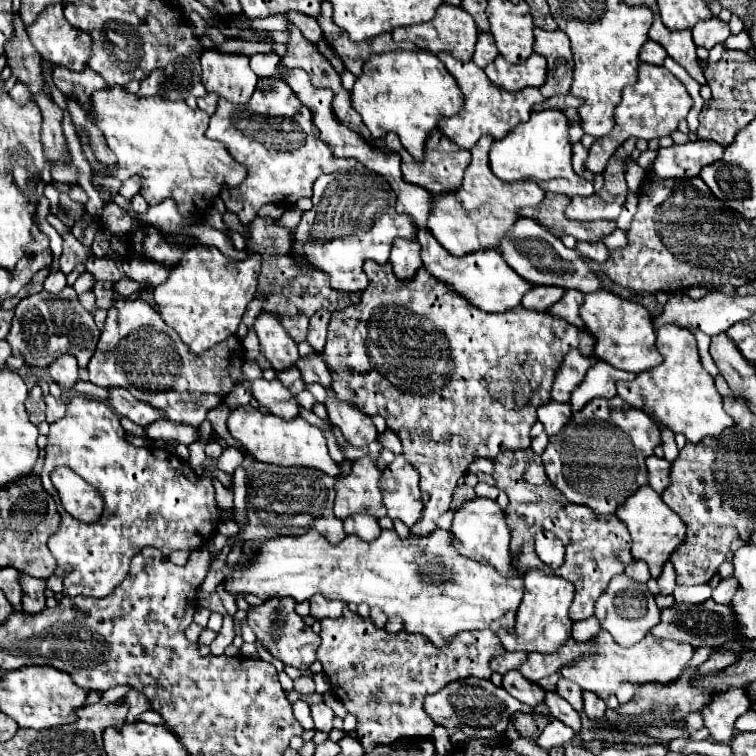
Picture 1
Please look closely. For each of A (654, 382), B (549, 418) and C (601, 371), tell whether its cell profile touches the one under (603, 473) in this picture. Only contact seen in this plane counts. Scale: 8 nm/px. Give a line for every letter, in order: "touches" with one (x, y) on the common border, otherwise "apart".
A: touches (637, 408)
B: touches (563, 427)
C: touches (594, 398)

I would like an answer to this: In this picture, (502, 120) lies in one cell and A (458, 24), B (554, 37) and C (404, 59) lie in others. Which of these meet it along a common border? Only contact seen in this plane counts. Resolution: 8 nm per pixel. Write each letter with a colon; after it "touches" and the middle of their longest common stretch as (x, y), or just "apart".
A: touches (454, 56)
B: touches (541, 93)
C: touches (459, 88)

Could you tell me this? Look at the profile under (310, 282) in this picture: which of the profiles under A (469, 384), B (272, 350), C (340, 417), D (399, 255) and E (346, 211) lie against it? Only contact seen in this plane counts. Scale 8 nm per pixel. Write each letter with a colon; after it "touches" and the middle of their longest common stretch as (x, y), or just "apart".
A: touches (347, 305)
B: touches (281, 324)
C: apart
D: apart
E: touches (318, 269)

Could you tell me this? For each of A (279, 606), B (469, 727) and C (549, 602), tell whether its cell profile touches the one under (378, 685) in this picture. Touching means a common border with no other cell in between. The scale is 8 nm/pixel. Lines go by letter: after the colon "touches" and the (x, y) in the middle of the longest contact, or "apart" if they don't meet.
A: touches (318, 646)
B: touches (442, 688)
C: touches (499, 641)

